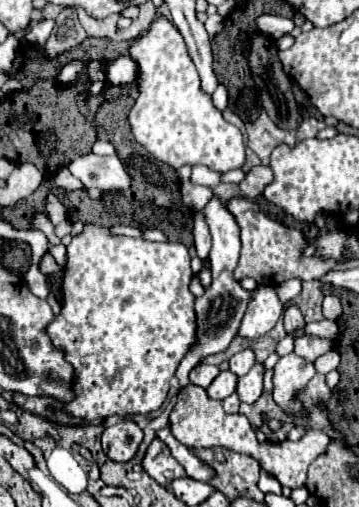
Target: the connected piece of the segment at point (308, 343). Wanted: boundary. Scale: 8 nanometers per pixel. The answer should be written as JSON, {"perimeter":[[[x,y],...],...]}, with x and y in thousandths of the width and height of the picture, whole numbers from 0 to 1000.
{"perimeter":[[[861,659],[822,667],[822,698],[844,702],[850,710],[877,714],[889,702],[911,698],[916,690],[922,690],[922,671],[905,671],[889,663],[861,663]]]}

